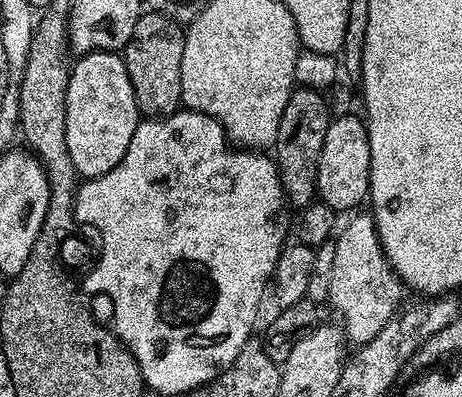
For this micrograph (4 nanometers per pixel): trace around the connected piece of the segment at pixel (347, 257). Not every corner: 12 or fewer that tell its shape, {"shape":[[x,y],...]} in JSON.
{"shape":[[369,212],[332,244],[329,308],[351,346],[403,304]]}

